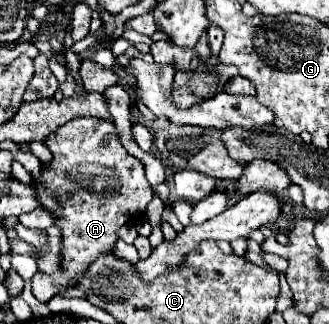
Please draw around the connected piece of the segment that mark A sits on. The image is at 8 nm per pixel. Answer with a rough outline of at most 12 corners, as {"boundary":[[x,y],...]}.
{"boundary":[[70,120],[44,144],[40,186],[62,206],[48,302],[76,288],[154,198],[110,120]]}

